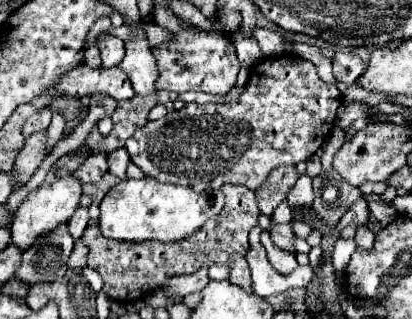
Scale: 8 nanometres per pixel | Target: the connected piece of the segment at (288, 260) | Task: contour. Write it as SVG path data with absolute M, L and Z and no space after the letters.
M261 232L261 246L267 250L269 262L273 264L273 268L279 274L288 275L289 272L293 272L298 267L296 255L275 248L275 244L271 244L271 236L267 236L267 232Z

